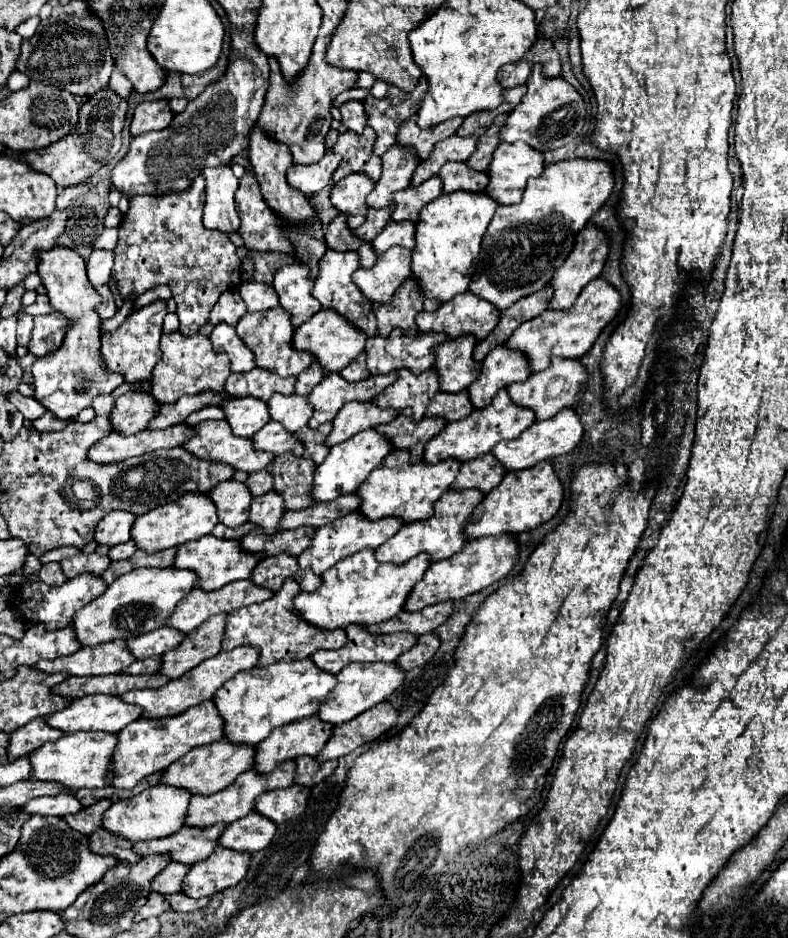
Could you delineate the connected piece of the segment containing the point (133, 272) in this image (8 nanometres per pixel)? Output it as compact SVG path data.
M198 176L190 190L164 196L136 196L118 228L118 246L114 248L112 280L122 296L138 298L146 290L166 284L176 300L180 318L180 334L192 336L206 324L208 310L226 290L238 288L242 282L240 258L236 246L226 234L206 230L202 224L202 208L206 200L204 176Z

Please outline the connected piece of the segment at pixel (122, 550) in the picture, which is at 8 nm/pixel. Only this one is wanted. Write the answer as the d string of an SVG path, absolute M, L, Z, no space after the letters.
M128 540L128 542L120 544L120 546L112 546L110 552L108 552L108 558L110 558L112 562L116 562L116 560L126 560L126 558L130 558L134 552L136 552L136 544L134 544L132 540Z

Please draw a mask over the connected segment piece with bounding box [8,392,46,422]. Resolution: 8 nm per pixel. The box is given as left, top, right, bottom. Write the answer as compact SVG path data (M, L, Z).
M10 392L8 394L8 400L22 412L22 416L26 418L26 420L36 420L36 418L40 418L46 410L44 410L44 406L40 406L40 402L36 402L34 398L26 398L26 396L22 396L22 394L18 394L18 392Z

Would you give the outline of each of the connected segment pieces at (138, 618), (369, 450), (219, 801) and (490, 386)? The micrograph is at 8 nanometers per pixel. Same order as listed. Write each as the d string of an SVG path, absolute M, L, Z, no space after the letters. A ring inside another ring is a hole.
M156 568L156 570L132 570L130 574L122 574L114 584L110 584L106 588L106 592L102 596L98 596L96 600L92 600L90 604L86 604L82 610L74 612L72 618L72 628L74 634L78 638L78 642L82 646L98 646L116 638L122 640L130 640L134 636L140 636L144 632L152 632L156 628L162 628L164 622L168 620L168 614L172 614L172 608L176 608L176 604L194 588L196 576L188 570L176 570L176 568Z
M364 430L336 446L332 446L328 452L328 458L314 470L314 486L310 490L310 498L314 502L332 502L342 494L352 494L364 482L364 478L390 452L392 450L388 450L388 442L384 442L384 438L380 438L380 434L376 434L376 430Z
M288 760L288 762L280 764L280 766L278 766L274 772L270 772L270 774L256 774L254 770L248 770L248 772L244 772L244 774L240 774L240 776L234 780L234 784L230 784L230 786L224 788L224 790L220 790L218 794L192 796L192 798L190 798L188 812L186 812L186 818L184 818L184 826L198 826L198 828L200 828L200 826L218 824L218 822L230 824L230 822L234 822L234 820L240 820L240 818L244 818L246 814L252 812L254 800L256 800L262 792L292 786L294 774L296 774L296 762L294 762L294 760Z
M506 346L492 350L482 362L480 376L466 388L470 402L476 410L486 408L494 394L514 382L524 382L530 376L528 360L520 352L512 352Z

